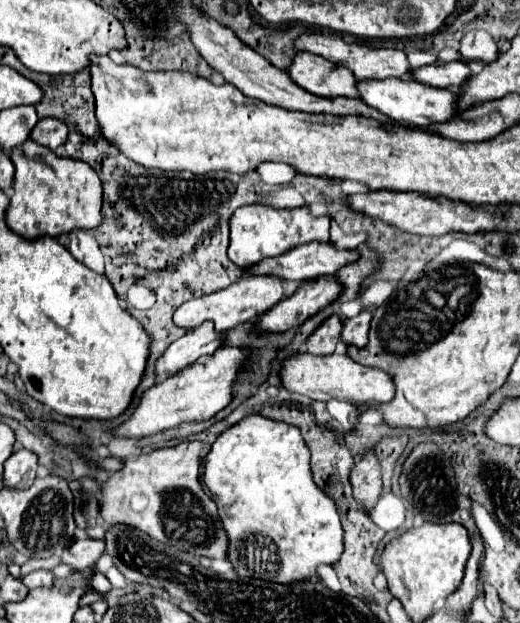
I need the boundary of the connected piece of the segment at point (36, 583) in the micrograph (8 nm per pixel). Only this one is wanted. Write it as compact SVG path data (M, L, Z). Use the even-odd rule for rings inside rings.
M37 570L31 572L23 578L23 584L27 588L39 588L39 586L51 586L53 584L53 574L49 570Z

